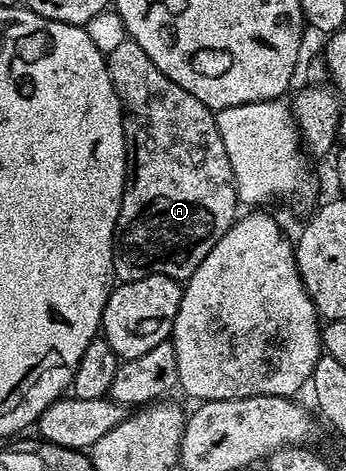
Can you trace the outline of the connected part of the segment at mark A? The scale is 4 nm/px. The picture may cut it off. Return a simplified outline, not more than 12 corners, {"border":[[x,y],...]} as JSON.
{"border":[[105,54],[128,180],[114,276],[185,283],[240,213],[215,110]]}

